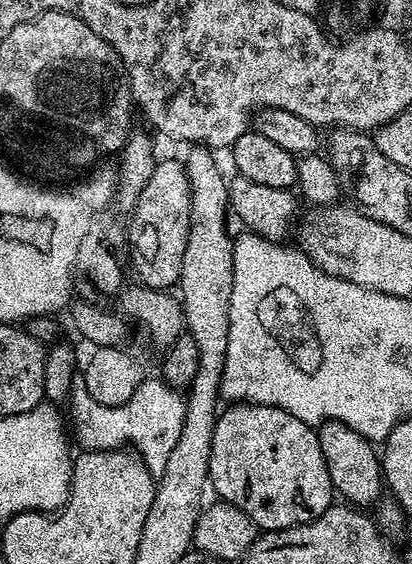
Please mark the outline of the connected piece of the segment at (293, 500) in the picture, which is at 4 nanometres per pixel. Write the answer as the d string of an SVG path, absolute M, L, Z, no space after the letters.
M247 402L233 403L228 409L225 407L216 418L210 446L208 479L211 491L216 491L223 503L242 510L242 514L256 523L257 529L266 532L286 530L317 520L332 507L334 489L316 433L313 425L294 418L294 414L286 414L286 410L281 408Z

